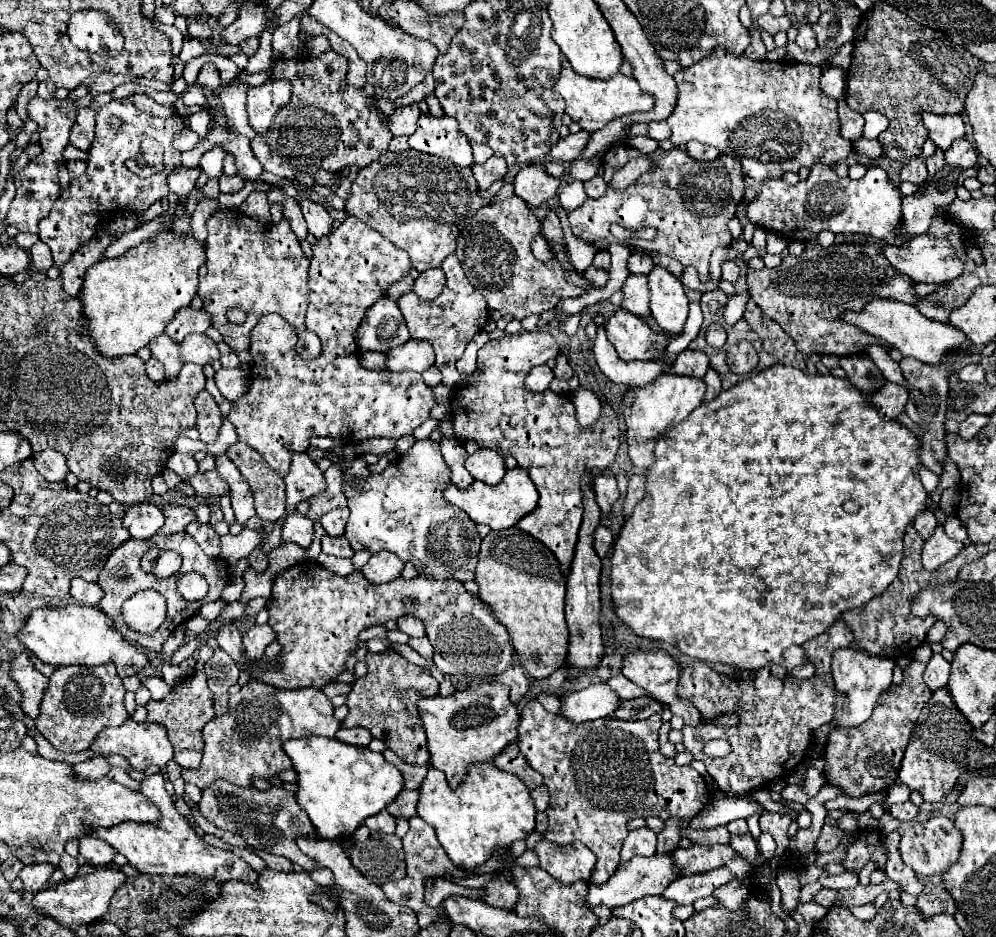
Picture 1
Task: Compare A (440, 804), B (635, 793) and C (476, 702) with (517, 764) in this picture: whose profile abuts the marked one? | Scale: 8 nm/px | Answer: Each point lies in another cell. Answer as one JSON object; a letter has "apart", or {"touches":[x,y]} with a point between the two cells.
{"A":{"touches":[512,773]},"B":{"touches":[529,763]},"C":{"touches":[503,749]}}

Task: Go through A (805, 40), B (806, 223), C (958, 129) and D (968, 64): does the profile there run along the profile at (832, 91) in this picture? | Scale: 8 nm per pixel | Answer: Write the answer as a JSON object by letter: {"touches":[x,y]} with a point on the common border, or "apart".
{"A":"apart","B":"apart","C":"apart","D":{"touches":[845,85]}}

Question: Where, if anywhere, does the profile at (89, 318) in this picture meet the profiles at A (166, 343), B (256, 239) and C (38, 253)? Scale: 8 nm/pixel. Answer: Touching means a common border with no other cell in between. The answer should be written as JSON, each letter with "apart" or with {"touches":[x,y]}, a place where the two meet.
{"A":{"touches":[155,337]},"B":{"touches":[204,252]},"C":"apart"}

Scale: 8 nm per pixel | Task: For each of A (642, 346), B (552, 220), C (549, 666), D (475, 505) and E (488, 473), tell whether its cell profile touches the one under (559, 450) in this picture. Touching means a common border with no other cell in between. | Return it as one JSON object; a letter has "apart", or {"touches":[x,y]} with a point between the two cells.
{"A":"apart","B":"apart","C":{"touches":[545,546]},"D":{"touches":[535,488]},"E":{"touches":[494,448]}}

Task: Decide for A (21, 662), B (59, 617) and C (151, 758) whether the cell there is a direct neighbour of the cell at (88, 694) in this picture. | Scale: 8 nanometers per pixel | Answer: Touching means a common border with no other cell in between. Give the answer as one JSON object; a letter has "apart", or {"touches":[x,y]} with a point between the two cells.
{"A":{"touches":[41,698]},"B":{"touches":[93,666]},"C":{"touches":[107,729]}}

